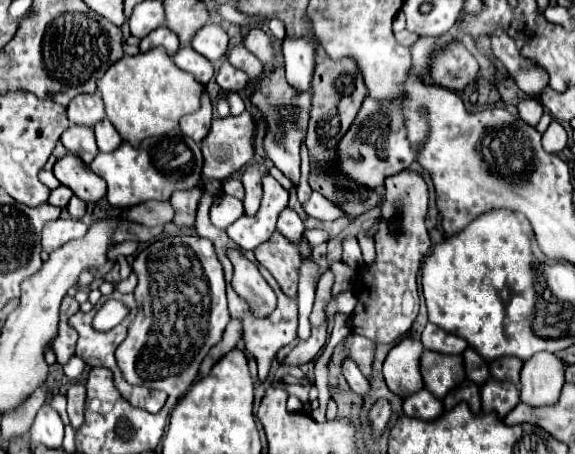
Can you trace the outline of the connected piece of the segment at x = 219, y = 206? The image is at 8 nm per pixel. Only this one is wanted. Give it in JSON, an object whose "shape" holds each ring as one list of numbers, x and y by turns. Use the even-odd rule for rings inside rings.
{"shape":[[221,194,215,198,213,206,211,206,211,222,221,228,221,230,227,230,229,224,233,224,237,218,243,216,243,202,233,198,233,196,227,196,227,194]]}

